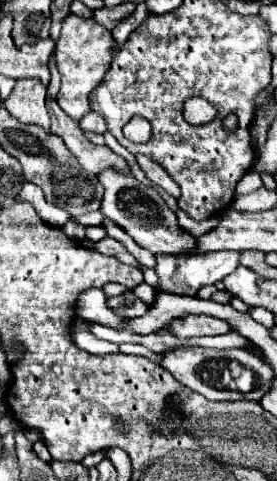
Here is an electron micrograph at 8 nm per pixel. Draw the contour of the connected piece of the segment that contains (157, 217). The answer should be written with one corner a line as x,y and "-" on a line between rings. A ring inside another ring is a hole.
105,168
97,174
97,178
99,178
101,186
105,188
105,194
101,200
101,212
105,214
105,218
119,224
141,248
147,248
155,254
177,254
177,252
181,252
181,248
189,248
189,244
193,244
193,236
199,238
201,234
213,230
219,224
217,216
213,216
205,222
195,222
193,218
187,218
183,210
177,210
177,216
175,216
167,208
161,194
155,188
141,184
133,174
119,172
115,168

